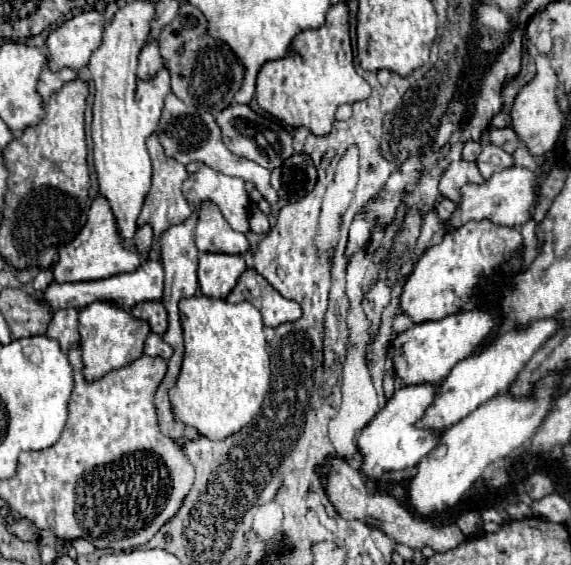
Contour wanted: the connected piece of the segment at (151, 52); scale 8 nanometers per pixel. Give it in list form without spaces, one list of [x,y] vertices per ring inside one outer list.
[[[149,42],[141,54],[139,54],[139,68],[137,68],[137,78],[139,80],[151,80],[157,76],[157,72],[163,68],[163,58],[159,54],[157,42]]]

